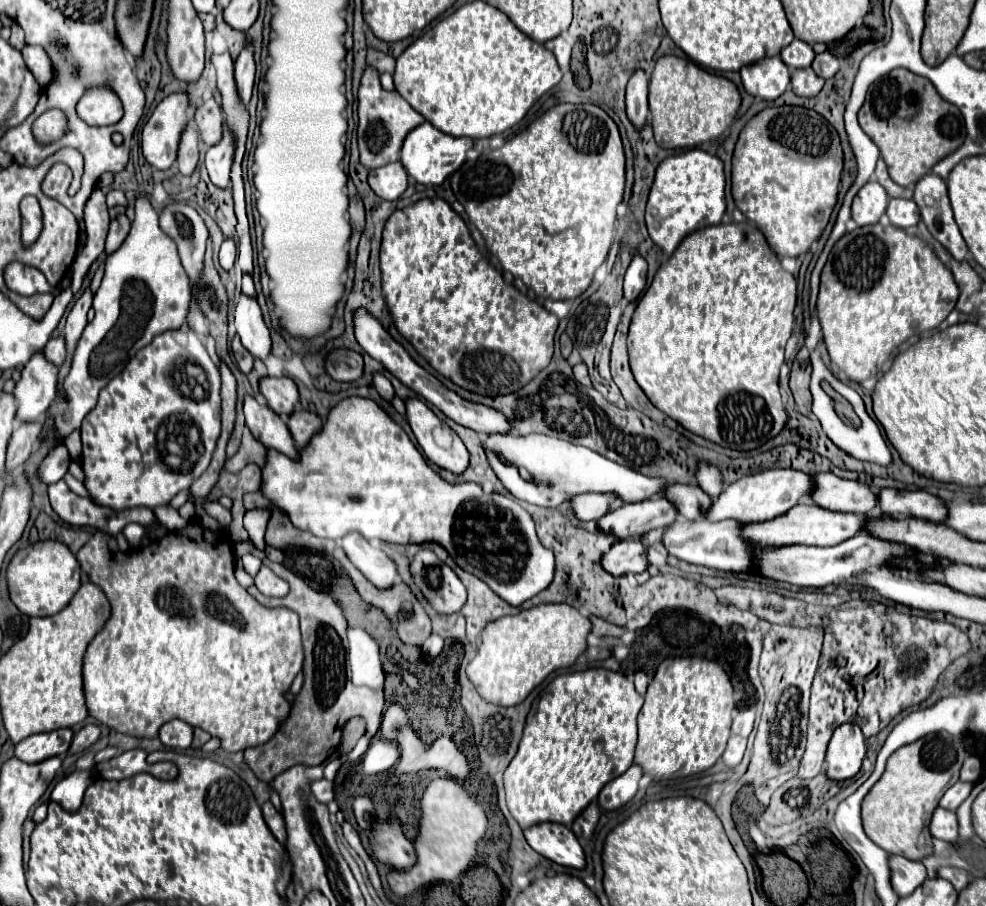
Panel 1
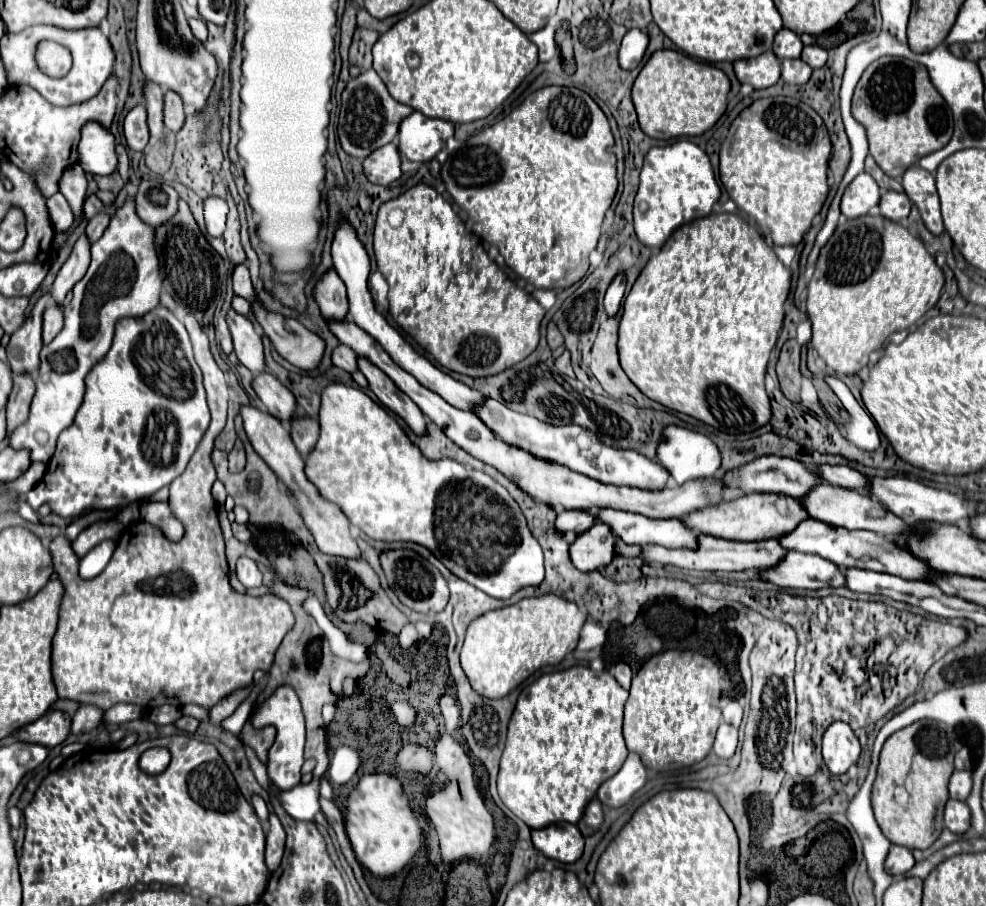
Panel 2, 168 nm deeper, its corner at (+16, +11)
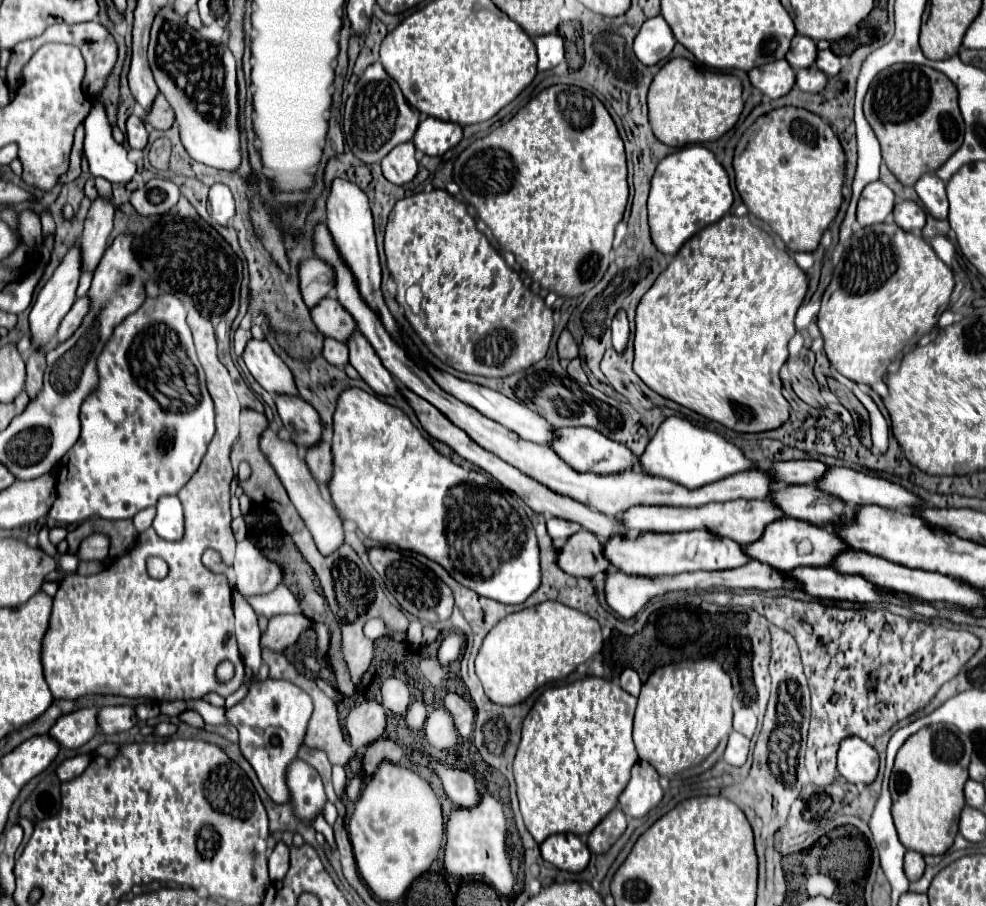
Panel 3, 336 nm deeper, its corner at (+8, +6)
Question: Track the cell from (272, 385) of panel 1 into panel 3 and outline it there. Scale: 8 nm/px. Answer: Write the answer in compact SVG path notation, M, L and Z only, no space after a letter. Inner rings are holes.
M278 395L276 397L278 415L298 447L314 447L322 441L322 421L316 409L304 403L300 397Z

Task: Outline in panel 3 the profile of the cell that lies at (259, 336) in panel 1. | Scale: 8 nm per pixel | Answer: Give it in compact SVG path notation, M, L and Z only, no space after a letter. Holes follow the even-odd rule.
M252 339L244 351L244 363L252 377L272 395L298 395L296 381L288 365L274 353L268 341Z

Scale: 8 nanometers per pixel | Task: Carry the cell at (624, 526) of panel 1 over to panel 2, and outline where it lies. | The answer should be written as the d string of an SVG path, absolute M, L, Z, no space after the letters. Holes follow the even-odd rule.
M558 510L556 528L562 532L586 532L596 524L596 514L590 510Z

